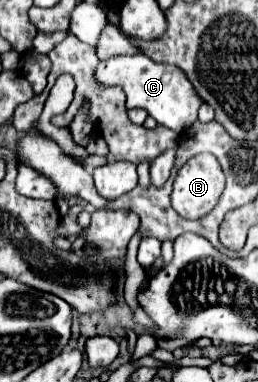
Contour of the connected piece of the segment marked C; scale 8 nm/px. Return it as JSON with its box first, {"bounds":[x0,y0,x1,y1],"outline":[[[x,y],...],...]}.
{"bounds":[94,53,202,133],"outline":[[[142,53],[134,57],[112,57],[96,67],[94,77],[102,87],[122,87],[126,93],[126,109],[142,107],[158,121],[158,125],[174,129],[176,133],[184,133],[198,119],[202,99],[184,73],[174,65],[156,63]]]}

